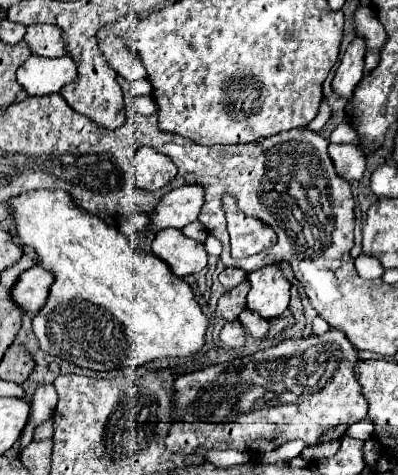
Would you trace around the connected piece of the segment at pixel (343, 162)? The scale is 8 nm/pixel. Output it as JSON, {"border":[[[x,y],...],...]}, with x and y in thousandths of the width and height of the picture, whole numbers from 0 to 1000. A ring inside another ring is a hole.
{"border":[[[824,305],[844,364],[869,381],[899,381],[920,352],[915,318],[894,305]]]}

